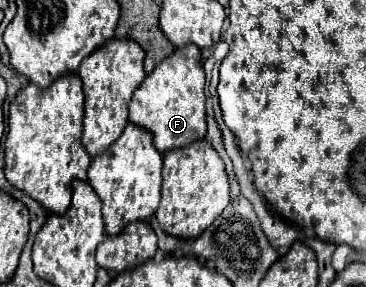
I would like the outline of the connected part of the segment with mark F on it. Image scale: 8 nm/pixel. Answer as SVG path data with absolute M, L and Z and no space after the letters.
M190 44L176 48L168 58L164 58L134 90L128 104L130 122L146 126L154 134L154 144L158 152L178 150L194 140L206 136L206 96L204 96L204 70L200 48Z

